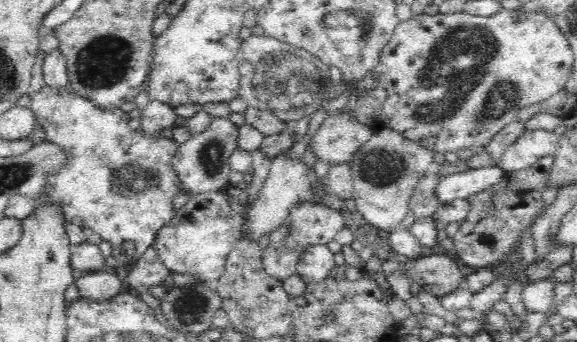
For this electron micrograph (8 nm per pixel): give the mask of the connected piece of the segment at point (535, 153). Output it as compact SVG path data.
M527 130L499 158L497 166L505 173L534 166L541 158L554 156L560 146L560 133L547 130Z

